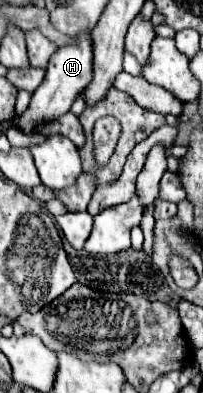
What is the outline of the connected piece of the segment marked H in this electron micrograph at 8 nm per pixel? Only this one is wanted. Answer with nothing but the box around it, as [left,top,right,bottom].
[19,31,93,133]

